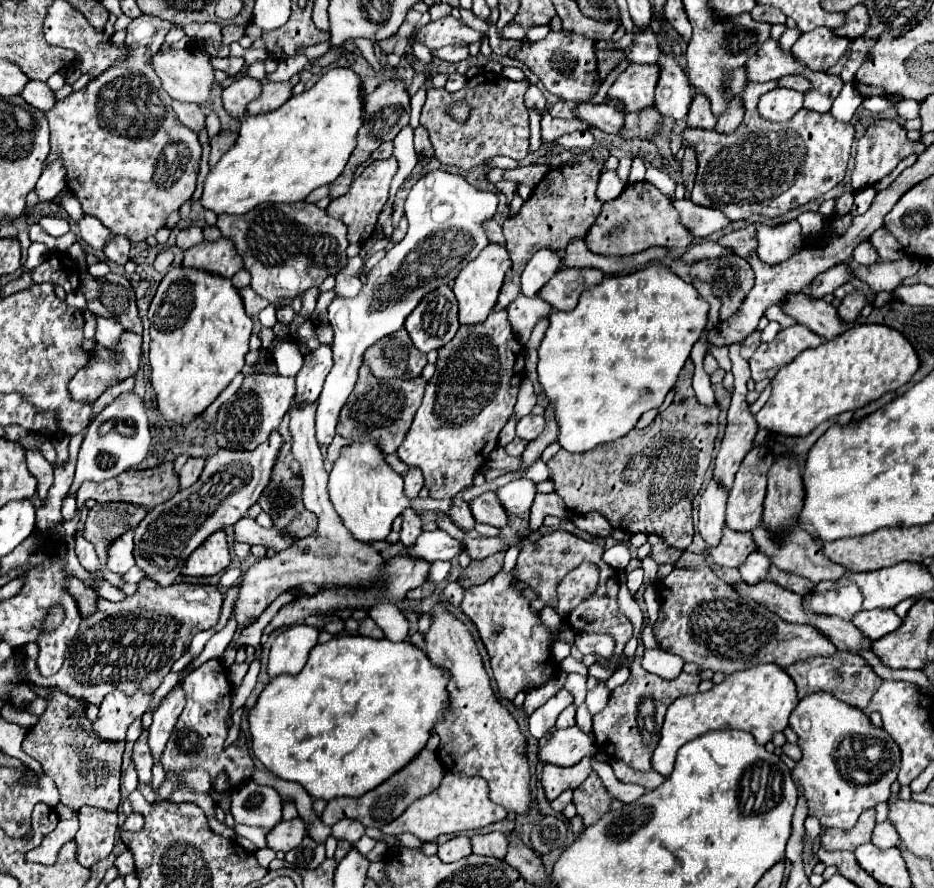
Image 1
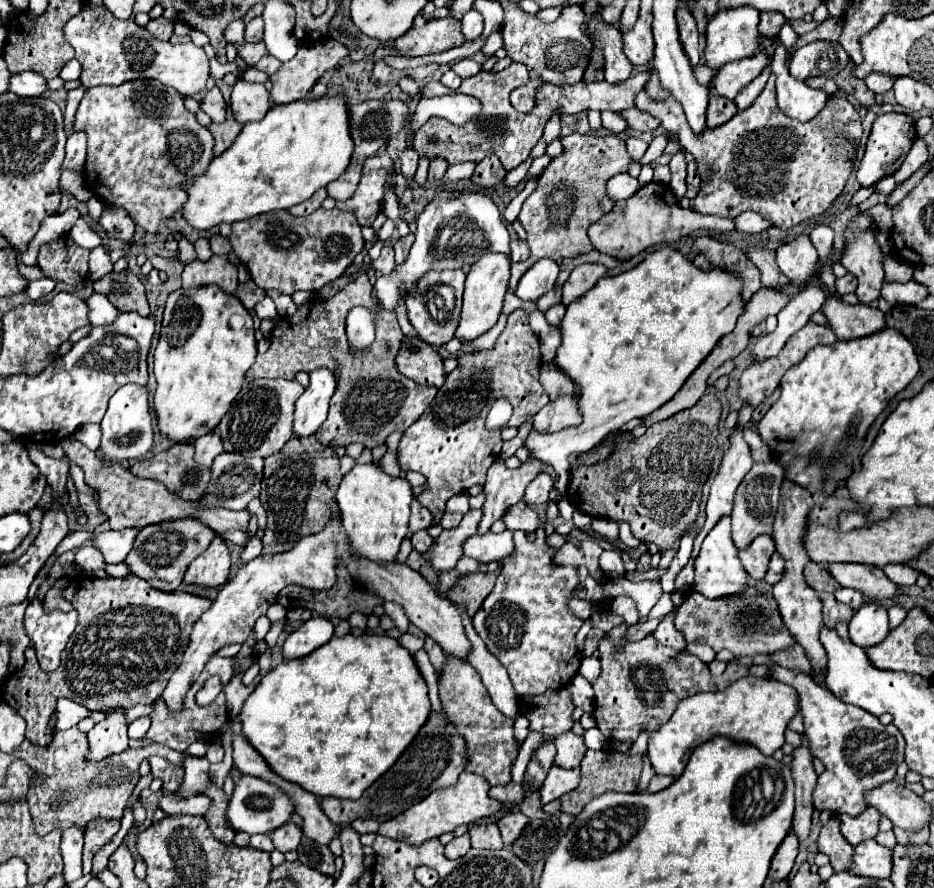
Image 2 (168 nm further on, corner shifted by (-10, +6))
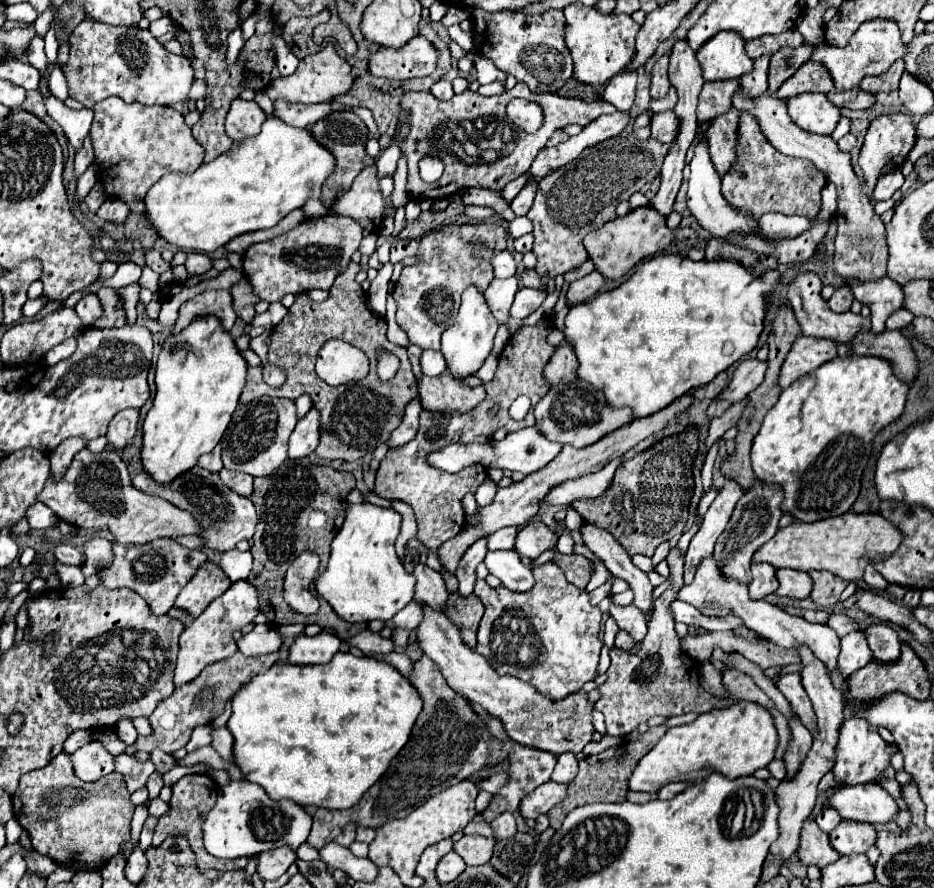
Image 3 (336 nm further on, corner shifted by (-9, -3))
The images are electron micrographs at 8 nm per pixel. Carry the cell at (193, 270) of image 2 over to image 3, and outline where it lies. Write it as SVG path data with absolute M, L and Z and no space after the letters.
M205 290L201 294L197 294L195 298L187 300L179 308L179 318L173 326L173 330L181 332L197 314L215 314L217 318L221 318L225 330L231 330L231 326L237 320L237 316L233 312L231 292L229 290Z

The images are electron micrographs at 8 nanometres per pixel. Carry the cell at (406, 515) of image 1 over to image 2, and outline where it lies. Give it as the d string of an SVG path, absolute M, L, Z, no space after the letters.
M426 529L416 531L416 533L412 535L412 547L414 547L420 555L426 555L426 553L430 551L430 547L432 547L432 537L426 533Z

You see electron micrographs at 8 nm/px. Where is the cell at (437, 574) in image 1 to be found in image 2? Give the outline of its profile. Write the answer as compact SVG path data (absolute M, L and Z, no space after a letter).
M462 557L456 565L456 569L466 575L466 573L474 573L474 571L480 571L480 561L478 559L472 559L472 557Z

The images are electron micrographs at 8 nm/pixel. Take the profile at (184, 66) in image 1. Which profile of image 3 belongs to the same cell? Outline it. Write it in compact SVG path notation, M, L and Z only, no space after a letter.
M85 18L73 28L69 42L71 56L63 66L63 74L69 82L69 96L85 108L93 108L95 102L109 96L119 96L125 102L171 106L187 100L195 80L189 58L167 52L149 30L137 26L109 26Z

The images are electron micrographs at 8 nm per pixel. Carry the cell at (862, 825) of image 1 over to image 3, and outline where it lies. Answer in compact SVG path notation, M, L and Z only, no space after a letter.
M841 822L831 834L831 846L839 850L839 854L859 854L867 852L875 844L875 828L863 822Z

